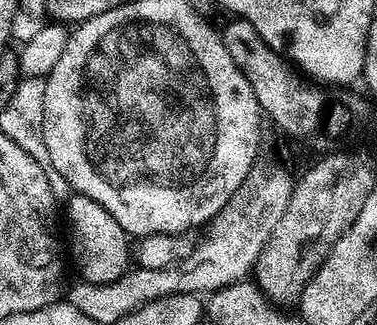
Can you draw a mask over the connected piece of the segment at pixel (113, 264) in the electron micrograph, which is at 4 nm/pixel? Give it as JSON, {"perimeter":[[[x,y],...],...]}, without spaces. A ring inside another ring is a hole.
{"perimeter":[[[72,193],[65,202],[65,222],[69,224],[69,252],[75,258],[75,262],[82,274],[80,276],[86,283],[91,284],[108,284],[111,281],[116,281],[117,278],[124,275],[128,271],[129,250],[127,248],[127,240],[129,240],[127,233],[117,222],[115,218],[103,206],[97,202],[93,202],[87,195],[79,193]]]}

